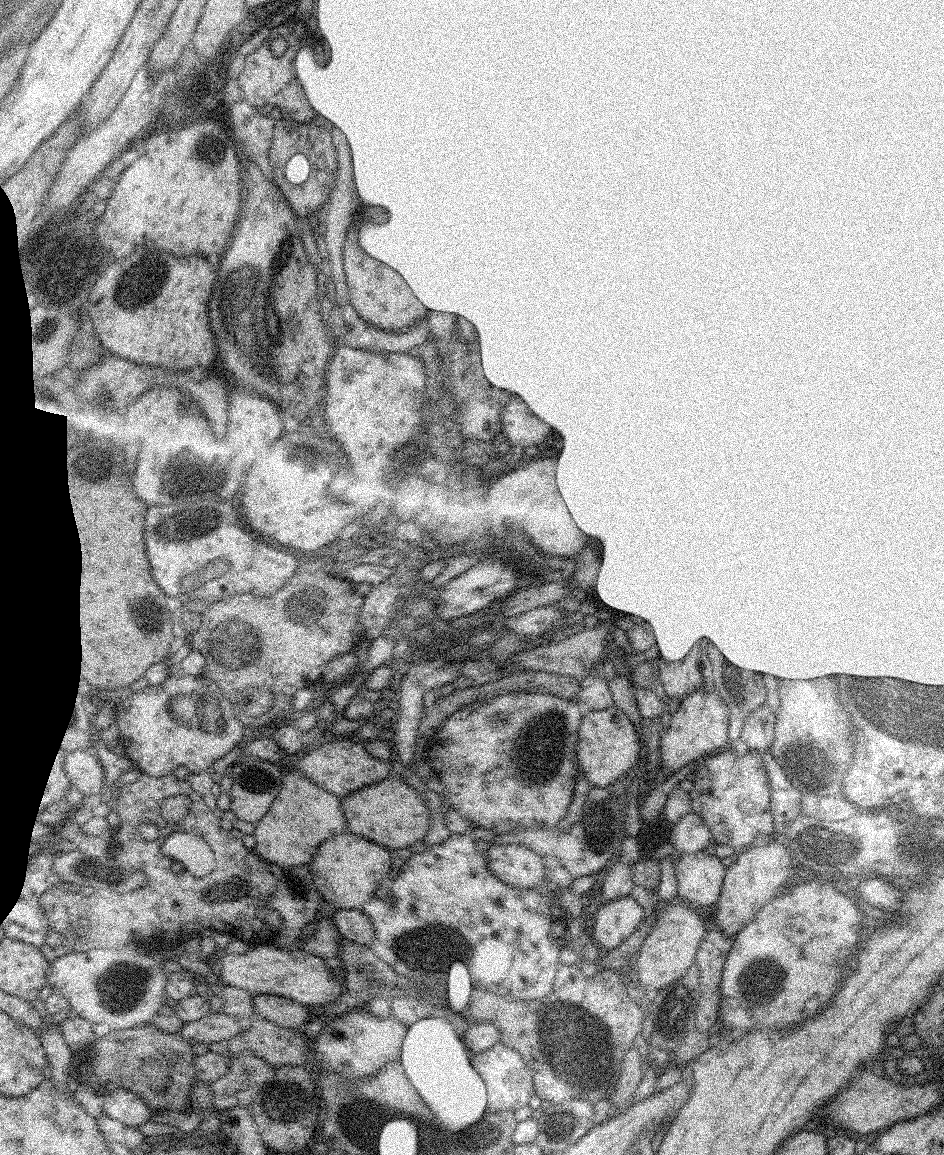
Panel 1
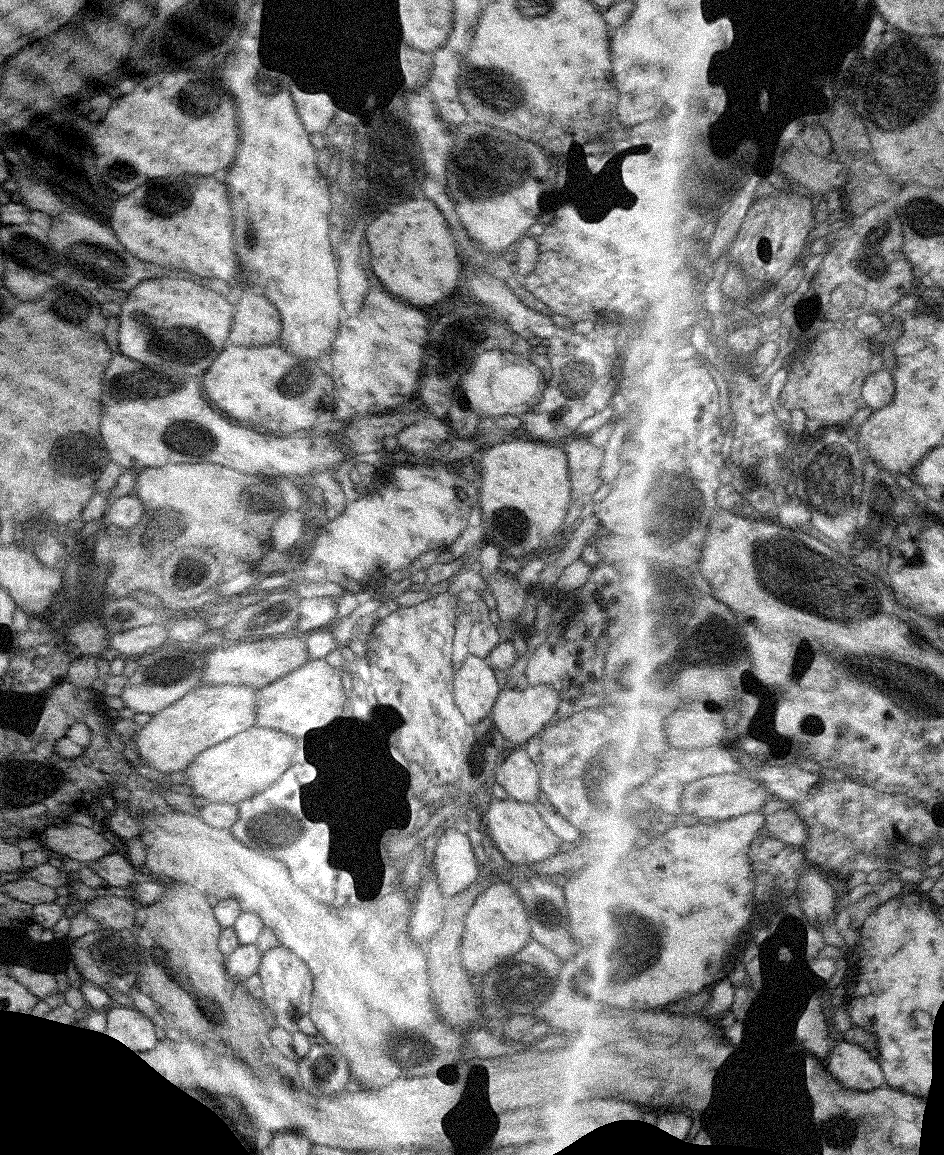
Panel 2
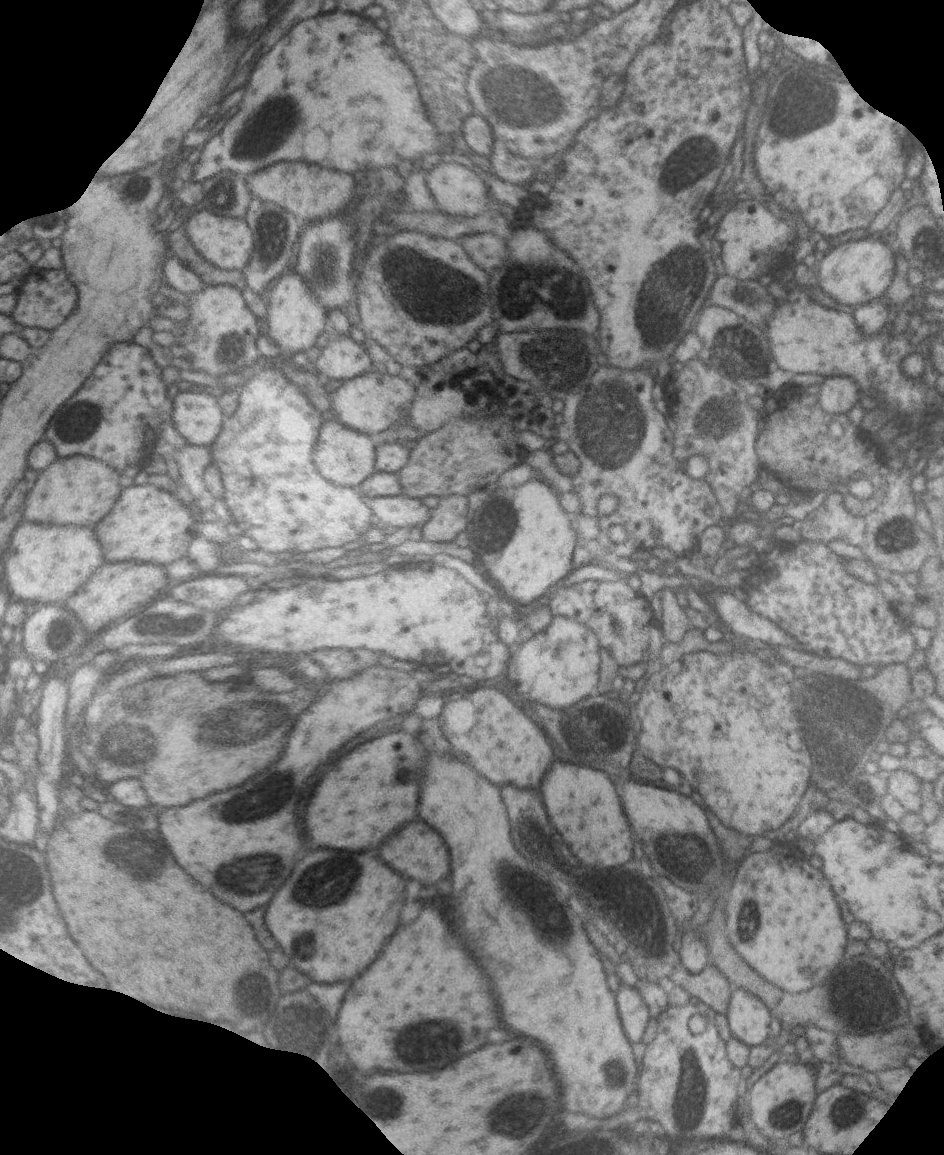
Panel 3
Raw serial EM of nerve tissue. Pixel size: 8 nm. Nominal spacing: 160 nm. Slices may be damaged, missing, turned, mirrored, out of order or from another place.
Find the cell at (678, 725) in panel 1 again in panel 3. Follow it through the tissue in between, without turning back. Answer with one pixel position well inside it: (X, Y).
(371, 403)

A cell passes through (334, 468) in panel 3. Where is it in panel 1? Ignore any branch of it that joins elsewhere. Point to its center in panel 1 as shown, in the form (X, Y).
(610, 744)

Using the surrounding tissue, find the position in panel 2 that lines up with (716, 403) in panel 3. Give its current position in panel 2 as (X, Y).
(779, 458)

